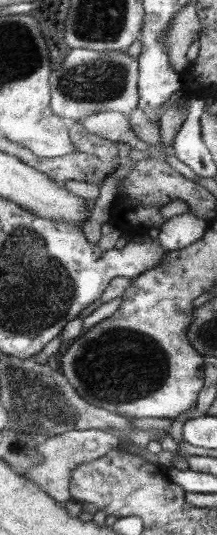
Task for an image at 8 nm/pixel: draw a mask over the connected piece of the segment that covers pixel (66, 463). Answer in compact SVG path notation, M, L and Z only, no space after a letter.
M98 429L90 430L69 430L62 434L57 434L46 438L37 445L38 452L42 456L42 461L34 463L28 471L22 473L25 478L38 484L54 498L58 503L64 505L71 500L69 484L71 483L72 471L80 466L80 463L100 459L108 455L111 450L121 448L121 440L118 436Z

